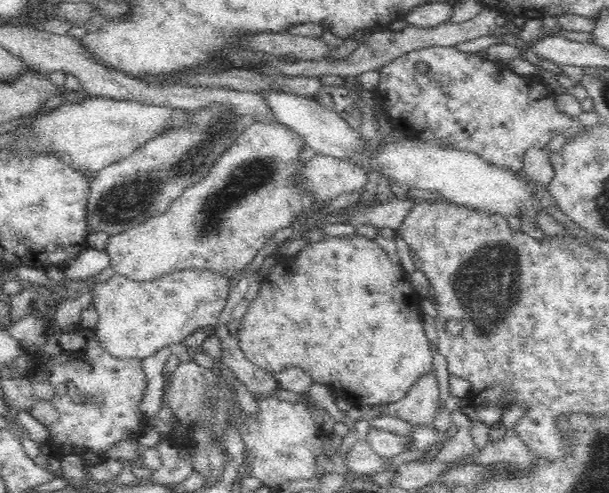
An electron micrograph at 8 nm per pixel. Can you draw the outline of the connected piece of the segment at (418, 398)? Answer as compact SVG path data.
M433 370L425 374L412 386L405 398L388 405L365 405L351 407L346 412L349 418L372 421L378 416L396 416L412 427L421 424L432 428L439 405L439 386Z

